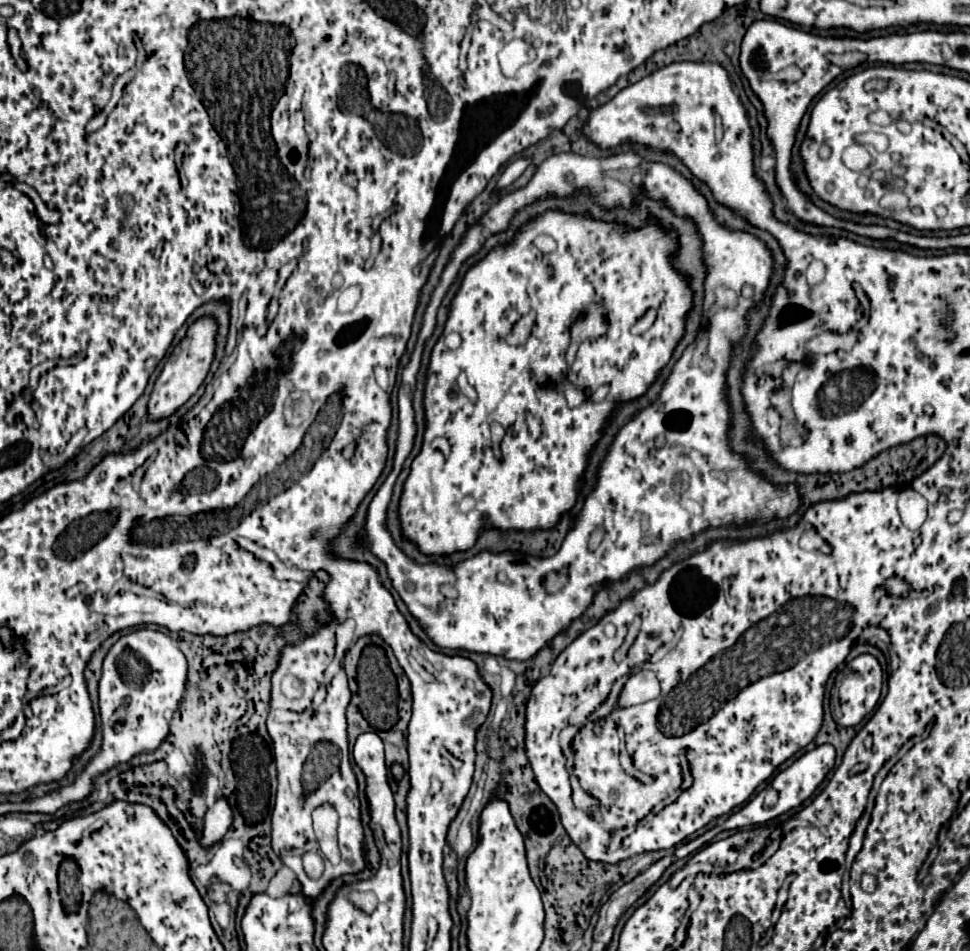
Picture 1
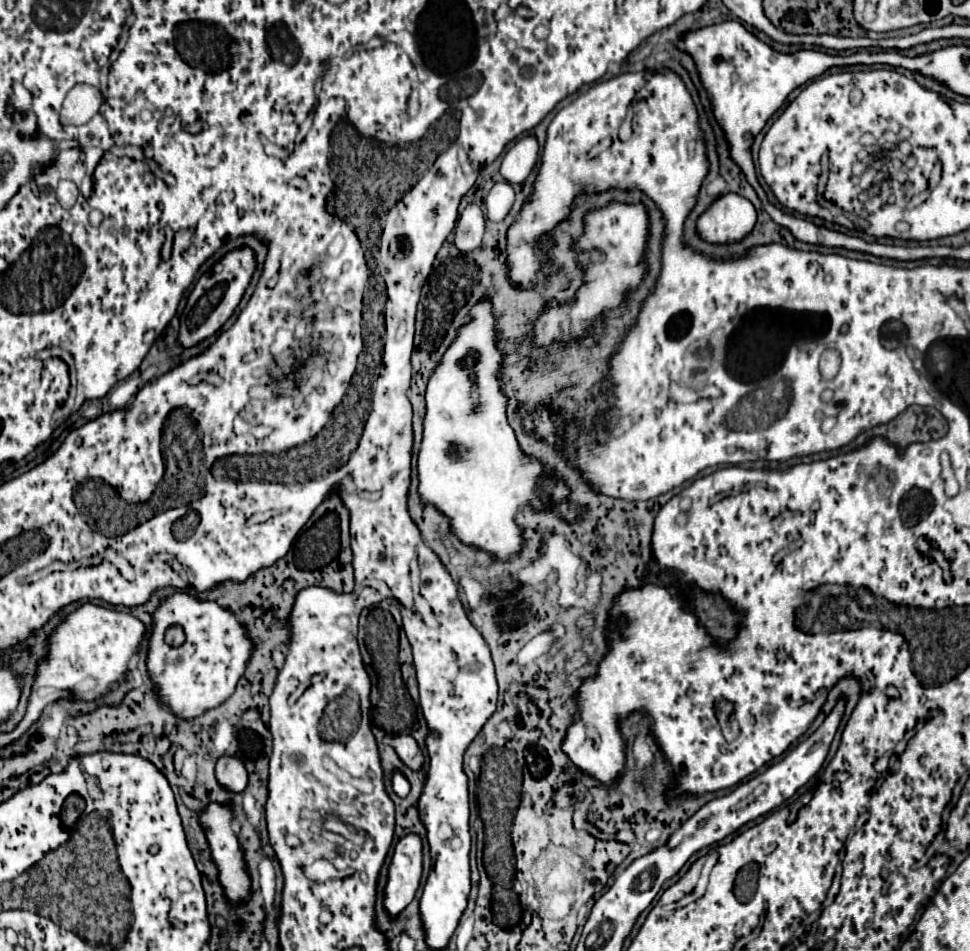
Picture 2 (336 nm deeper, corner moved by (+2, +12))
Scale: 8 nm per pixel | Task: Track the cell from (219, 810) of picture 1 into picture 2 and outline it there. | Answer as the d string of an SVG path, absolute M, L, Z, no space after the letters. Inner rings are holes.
M227 755L219 757L215 773L217 773L217 781L235 793L247 787L247 769L239 757L227 757Z

